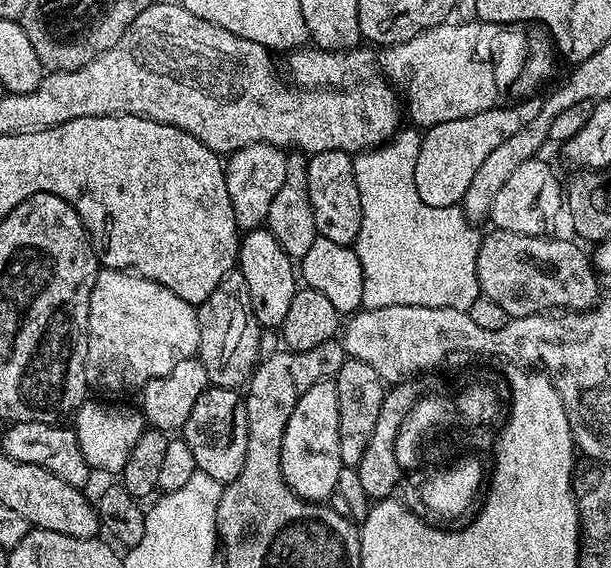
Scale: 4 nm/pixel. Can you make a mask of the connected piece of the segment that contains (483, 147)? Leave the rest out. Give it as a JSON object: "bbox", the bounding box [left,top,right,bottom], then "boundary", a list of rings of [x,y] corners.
{"bbox":[415,99,540,207],"boundary":[[[525,99],[512,107],[482,108],[467,119],[451,119],[447,123],[428,126],[421,139],[419,159],[415,159],[415,191],[423,203],[427,203],[427,207],[460,203],[467,187],[471,187],[471,178],[487,160],[487,155],[491,155],[503,139],[511,139],[515,131],[527,127],[540,110],[540,100]]]}

